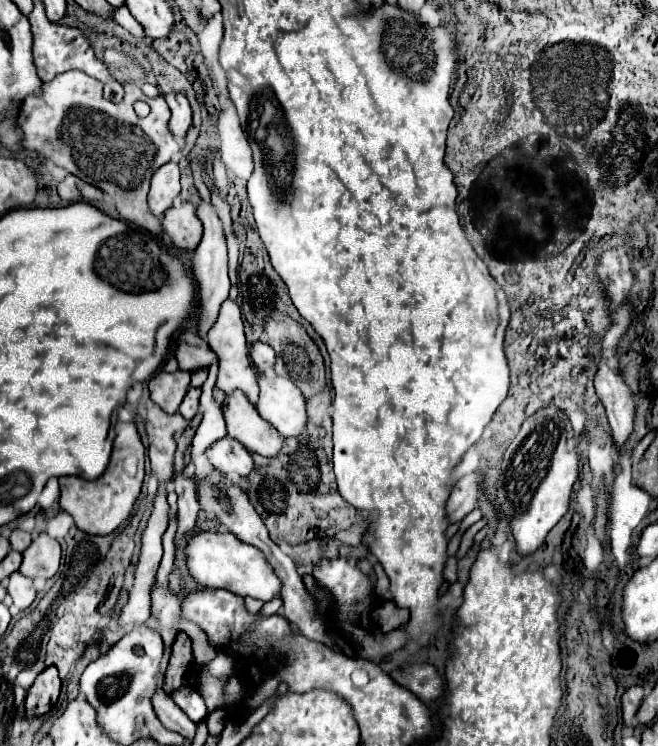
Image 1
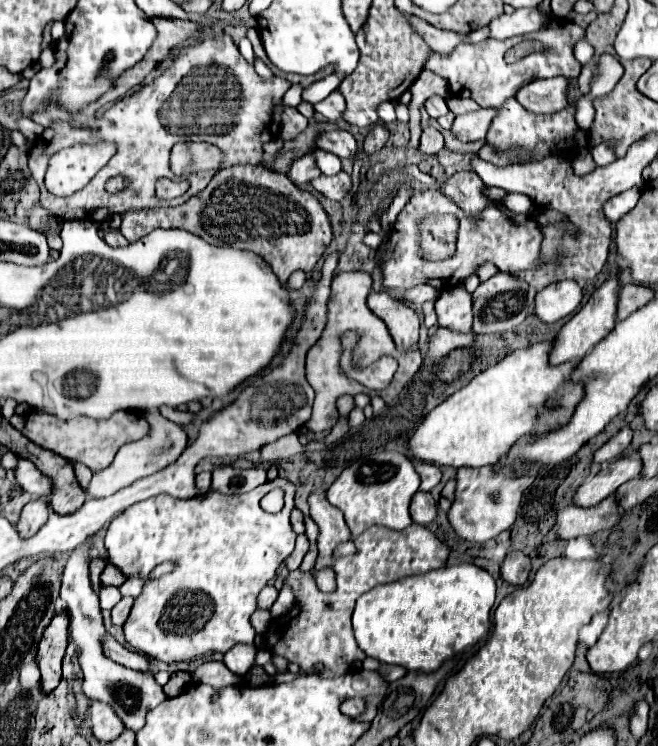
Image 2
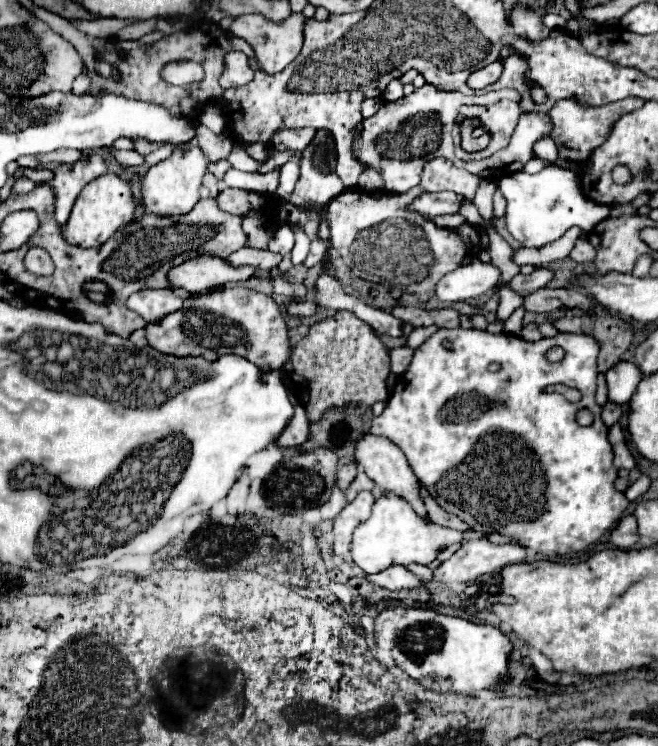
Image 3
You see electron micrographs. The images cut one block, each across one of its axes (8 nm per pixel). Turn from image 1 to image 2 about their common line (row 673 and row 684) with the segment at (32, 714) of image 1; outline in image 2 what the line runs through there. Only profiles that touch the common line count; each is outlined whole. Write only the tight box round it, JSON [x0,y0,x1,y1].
[38,612,70,692]

